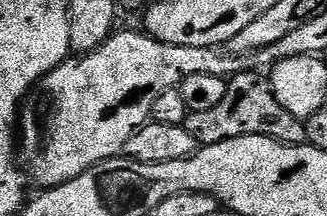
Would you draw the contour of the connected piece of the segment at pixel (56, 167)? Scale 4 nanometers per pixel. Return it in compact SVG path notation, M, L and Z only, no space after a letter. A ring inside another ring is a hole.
M144 30L121 31L109 36L106 43L89 55L70 57L54 71L41 78L31 97L26 98L19 116L19 155L28 178L38 183L38 188L58 187L108 159L116 159L124 152L127 141L144 123L150 122L159 93L172 87L180 88L187 77L195 73L211 73L225 79L246 70L244 58L222 53L215 47L188 47L167 45L152 39Z

